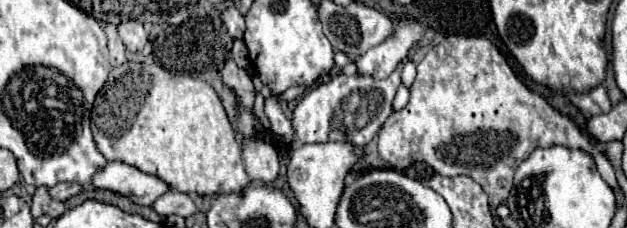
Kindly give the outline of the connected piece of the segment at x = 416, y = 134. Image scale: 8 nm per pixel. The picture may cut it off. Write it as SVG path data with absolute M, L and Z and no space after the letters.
M446 36L440 44L430 48L416 70L418 74L410 86L408 104L402 110L392 112L378 134L378 154L394 170L404 170L414 162L426 162L436 174L442 176L466 174L484 188L490 198L490 208L496 210L500 204L506 204L516 166L536 148L564 144L568 148L580 148L586 152L592 150L588 136L568 116L554 110L542 96L530 92L516 78L506 58L488 38Z

